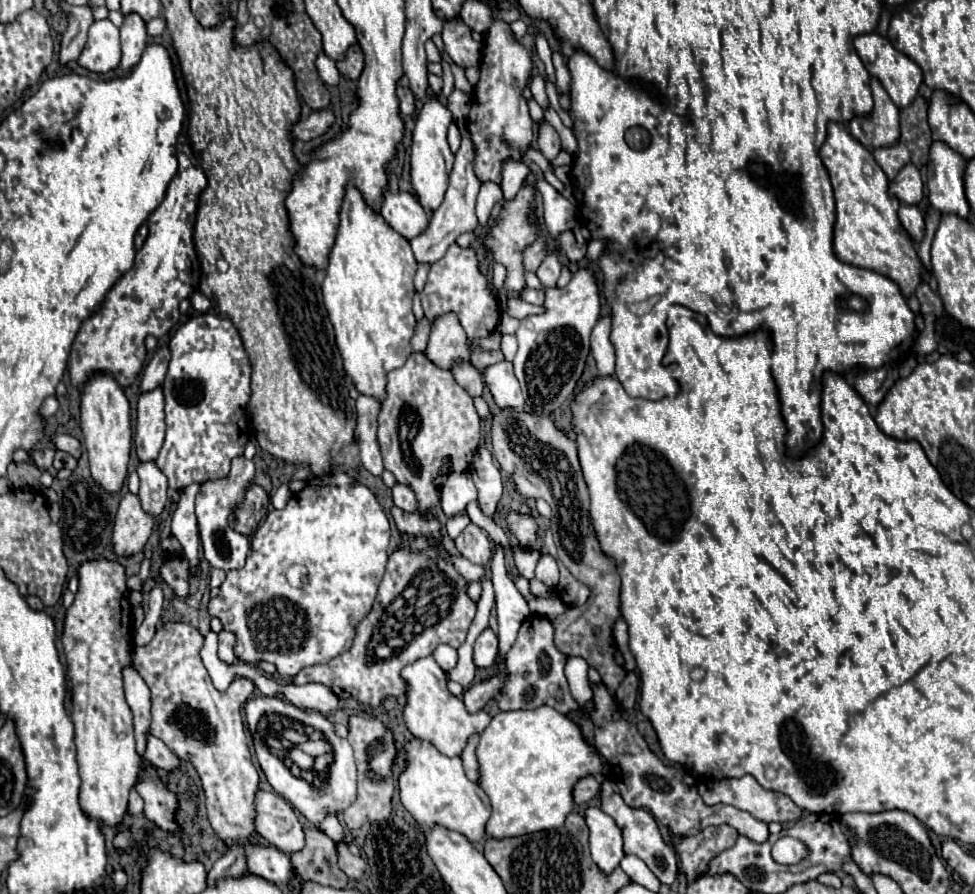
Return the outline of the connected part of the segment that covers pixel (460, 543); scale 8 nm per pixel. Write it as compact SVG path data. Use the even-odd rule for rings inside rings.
M469 523L463 529L463 533L455 539L455 545L457 545L457 551L475 565L487 565L491 561L491 555L493 555L491 541L485 535L485 531L475 523Z

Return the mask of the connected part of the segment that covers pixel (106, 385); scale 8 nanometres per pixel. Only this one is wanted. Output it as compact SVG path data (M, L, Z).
M99 373L85 383L85 389L81 393L81 431L85 437L93 481L109 495L117 495L127 479L127 463L133 431L131 431L129 401L111 375Z

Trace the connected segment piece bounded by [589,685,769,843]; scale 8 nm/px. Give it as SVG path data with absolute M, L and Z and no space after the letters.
M591 685L591 687L595 693L595 697L593 697L595 711L591 713L589 719L595 725L597 751L607 761L607 765L613 773L613 779L619 785L621 797L629 807L649 809L661 825L665 825L673 835L679 835L679 837L693 837L709 825L731 825L733 829L737 829L739 835L743 835L755 843L765 843L769 839L767 823L759 823L749 813L739 811L731 805L707 807L699 799L695 777L681 767L669 767L661 759L657 759L649 751L645 739L637 733L637 727L627 723L625 719L621 719L619 711L613 705L609 705L609 701L613 701L613 697L605 689L605 685L597 685L597 687Z

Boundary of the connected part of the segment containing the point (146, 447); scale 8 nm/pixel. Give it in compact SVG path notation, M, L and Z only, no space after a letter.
M157 387L155 391L143 393L137 405L137 423L135 423L135 449L139 461L155 461L165 439L165 421L163 421L163 393Z

